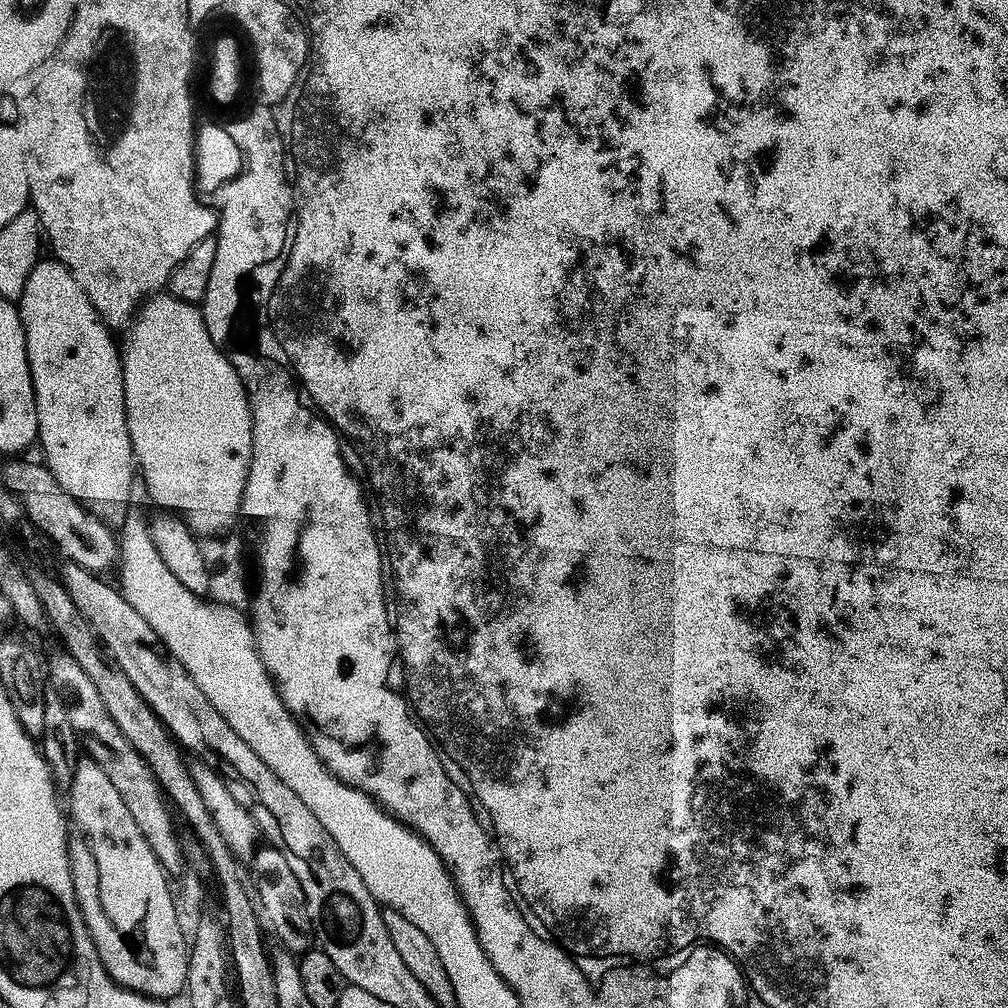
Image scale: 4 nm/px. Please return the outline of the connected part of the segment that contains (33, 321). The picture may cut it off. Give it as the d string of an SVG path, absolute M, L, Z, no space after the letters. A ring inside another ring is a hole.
M44 258L37 263L26 282L26 290L20 295L18 307L24 323L28 361L38 402L38 444L44 447L43 463L54 474L62 490L66 490L66 494L73 496L105 524L120 526L127 517L130 484L134 475L121 349L112 340L99 340L99 336L109 335L108 326L94 310L86 290L82 290L68 267L55 258ZM51 332L54 339L64 344L52 344L48 337ZM68 396L84 396L84 404L64 404Z

